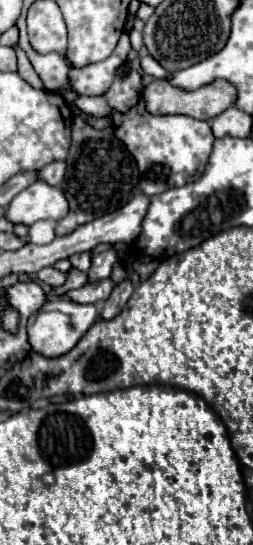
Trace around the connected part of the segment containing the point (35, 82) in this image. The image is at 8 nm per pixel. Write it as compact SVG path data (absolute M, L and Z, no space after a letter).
M16 49L16 53L18 53L18 75L20 75L26 83L30 83L34 89L44 89L40 77L34 73L34 69L32 69L26 53L24 53L22 49Z

